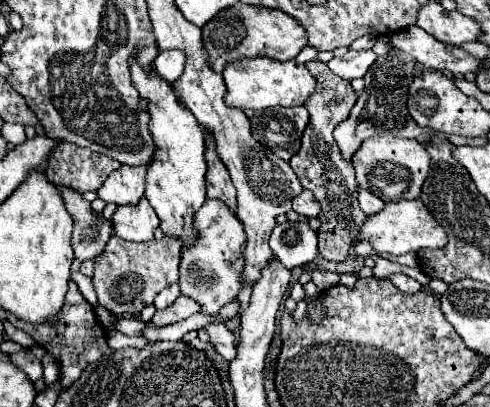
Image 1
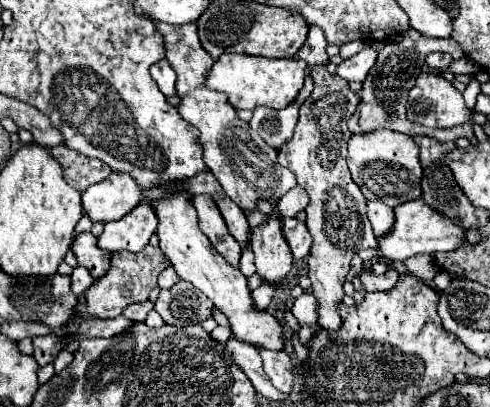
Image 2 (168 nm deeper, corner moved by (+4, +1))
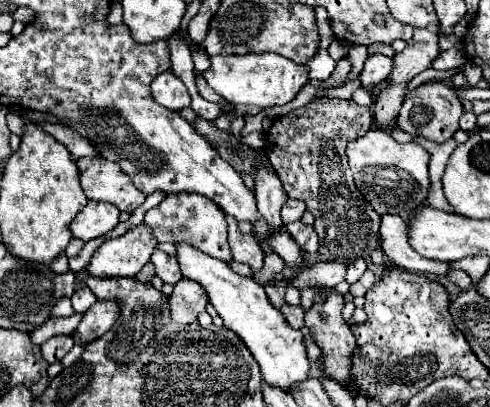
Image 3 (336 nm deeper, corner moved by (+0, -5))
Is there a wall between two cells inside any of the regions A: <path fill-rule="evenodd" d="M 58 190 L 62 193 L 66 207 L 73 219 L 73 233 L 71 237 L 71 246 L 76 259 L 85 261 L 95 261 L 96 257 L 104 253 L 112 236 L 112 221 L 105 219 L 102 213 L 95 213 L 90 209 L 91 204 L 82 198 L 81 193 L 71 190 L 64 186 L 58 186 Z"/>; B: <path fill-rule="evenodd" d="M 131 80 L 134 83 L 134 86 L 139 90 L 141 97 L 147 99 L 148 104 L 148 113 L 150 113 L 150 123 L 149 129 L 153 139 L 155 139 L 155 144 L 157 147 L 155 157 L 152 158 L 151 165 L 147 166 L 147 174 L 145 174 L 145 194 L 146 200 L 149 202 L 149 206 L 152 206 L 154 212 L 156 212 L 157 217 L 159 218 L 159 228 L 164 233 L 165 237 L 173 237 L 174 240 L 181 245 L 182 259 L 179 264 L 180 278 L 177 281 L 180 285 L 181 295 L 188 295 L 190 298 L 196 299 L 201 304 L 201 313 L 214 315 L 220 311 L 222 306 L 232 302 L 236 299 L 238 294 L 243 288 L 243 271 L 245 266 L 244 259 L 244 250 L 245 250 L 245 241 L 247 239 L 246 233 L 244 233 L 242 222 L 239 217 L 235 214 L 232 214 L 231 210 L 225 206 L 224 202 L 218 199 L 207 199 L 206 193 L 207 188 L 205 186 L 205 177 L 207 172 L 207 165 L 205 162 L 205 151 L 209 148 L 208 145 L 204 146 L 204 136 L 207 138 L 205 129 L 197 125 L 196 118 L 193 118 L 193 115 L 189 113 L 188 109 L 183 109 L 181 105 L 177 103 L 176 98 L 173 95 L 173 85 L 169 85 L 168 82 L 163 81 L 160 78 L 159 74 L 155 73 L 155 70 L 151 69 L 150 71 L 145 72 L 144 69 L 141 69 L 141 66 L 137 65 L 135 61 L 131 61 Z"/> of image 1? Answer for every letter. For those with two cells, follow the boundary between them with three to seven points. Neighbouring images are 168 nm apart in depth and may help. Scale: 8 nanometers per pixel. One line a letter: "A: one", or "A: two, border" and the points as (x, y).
A: one
B: two, border (207, 199), (201, 204), (195, 215), (198, 239), (189, 248), (181, 249)

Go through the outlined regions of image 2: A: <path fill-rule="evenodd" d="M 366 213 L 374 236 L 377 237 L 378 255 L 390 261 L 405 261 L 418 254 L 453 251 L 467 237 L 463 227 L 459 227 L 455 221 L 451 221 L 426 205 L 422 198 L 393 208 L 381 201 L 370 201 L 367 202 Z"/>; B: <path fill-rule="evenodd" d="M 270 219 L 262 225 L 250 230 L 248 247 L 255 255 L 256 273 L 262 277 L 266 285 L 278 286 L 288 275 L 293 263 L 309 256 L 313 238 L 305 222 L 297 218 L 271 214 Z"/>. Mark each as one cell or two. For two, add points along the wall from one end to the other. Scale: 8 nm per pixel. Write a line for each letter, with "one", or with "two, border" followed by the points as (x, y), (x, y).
A: two, border (393, 208), (394, 218), (391, 226), (383, 235), (377, 238)
B: two, border (281, 218), (280, 230), (291, 255), (295, 259)

